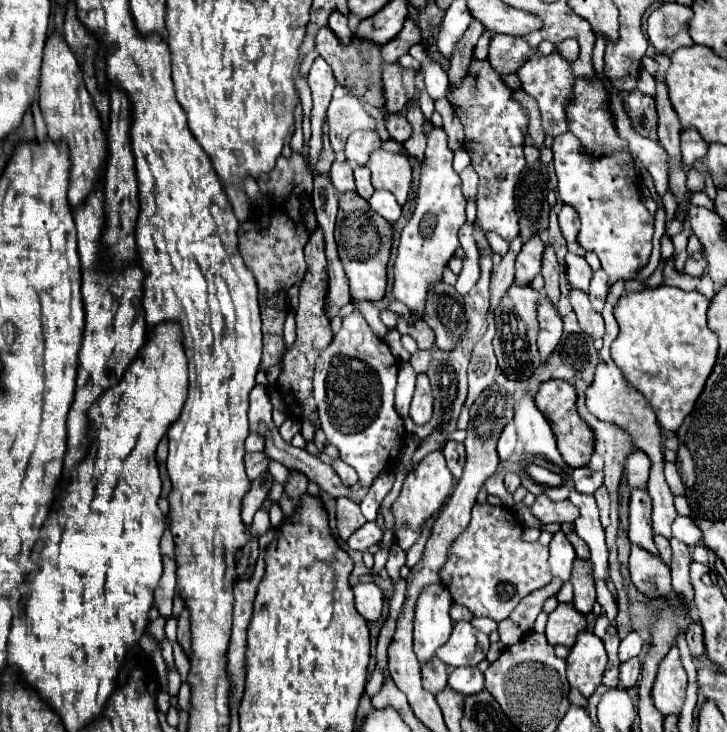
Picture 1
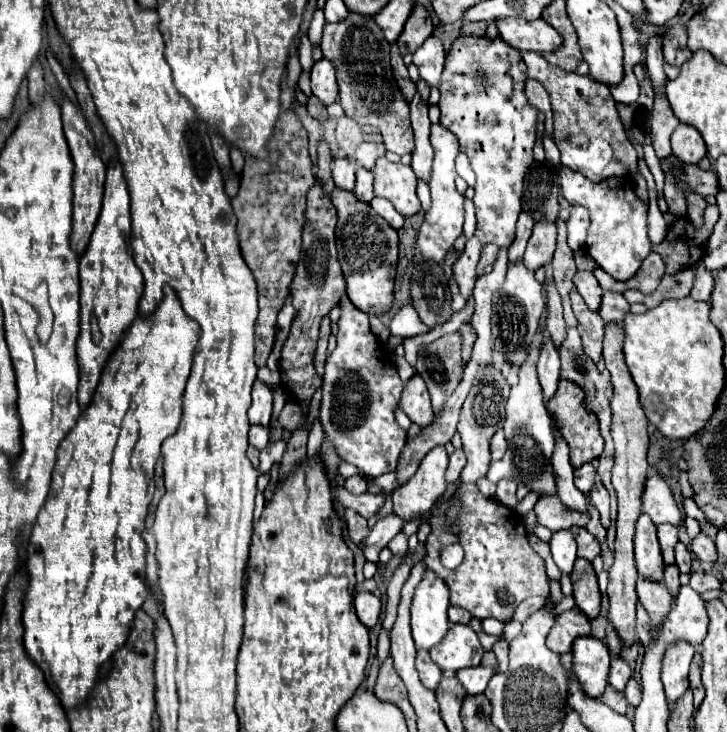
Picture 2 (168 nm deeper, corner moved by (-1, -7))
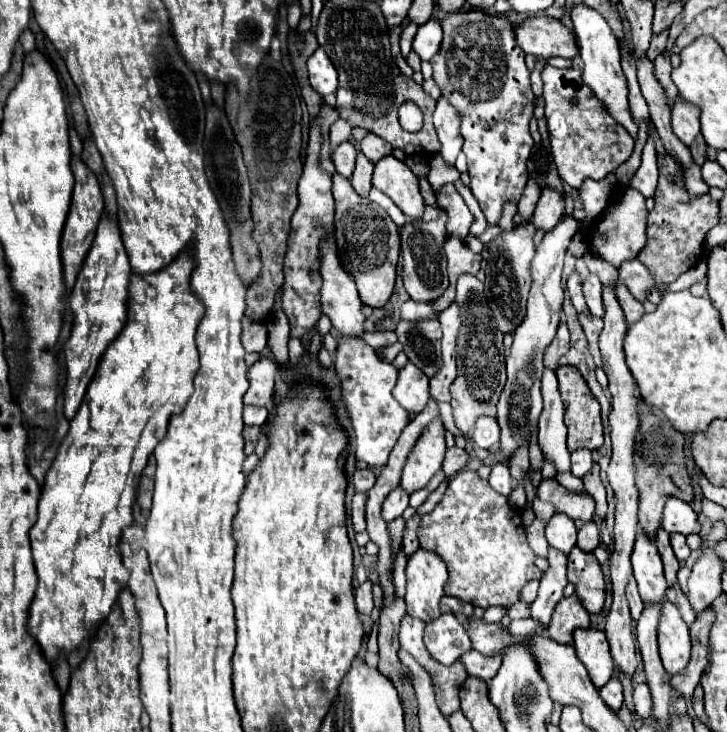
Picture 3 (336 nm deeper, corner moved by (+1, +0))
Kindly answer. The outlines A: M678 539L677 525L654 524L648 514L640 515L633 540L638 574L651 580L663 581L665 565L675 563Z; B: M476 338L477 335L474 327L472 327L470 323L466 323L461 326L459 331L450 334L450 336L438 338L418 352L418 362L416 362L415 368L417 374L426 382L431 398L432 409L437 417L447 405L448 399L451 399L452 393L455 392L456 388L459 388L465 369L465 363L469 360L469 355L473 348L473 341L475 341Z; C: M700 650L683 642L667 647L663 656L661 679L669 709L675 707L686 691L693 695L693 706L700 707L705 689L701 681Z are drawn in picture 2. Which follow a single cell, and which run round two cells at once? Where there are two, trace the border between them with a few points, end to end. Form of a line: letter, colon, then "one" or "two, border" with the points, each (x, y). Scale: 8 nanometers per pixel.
A: two, border (657, 524), (656, 537), (665, 564)
B: two, border (459, 330), (462, 337), (462, 358), (465, 362)
C: two, border (698, 649), (693, 654), (688, 667), (689, 690)

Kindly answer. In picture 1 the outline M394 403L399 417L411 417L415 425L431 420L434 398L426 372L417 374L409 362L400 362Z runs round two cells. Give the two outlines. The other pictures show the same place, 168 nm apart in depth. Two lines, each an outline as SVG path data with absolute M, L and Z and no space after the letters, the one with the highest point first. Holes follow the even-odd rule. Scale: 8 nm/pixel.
M409 362L401 363L395 388L395 409L399 417L407 419L410 412L410 404L413 397L417 372Z
M426 372L416 376L415 389L410 404L409 416L415 425L423 425L431 420L434 398Z

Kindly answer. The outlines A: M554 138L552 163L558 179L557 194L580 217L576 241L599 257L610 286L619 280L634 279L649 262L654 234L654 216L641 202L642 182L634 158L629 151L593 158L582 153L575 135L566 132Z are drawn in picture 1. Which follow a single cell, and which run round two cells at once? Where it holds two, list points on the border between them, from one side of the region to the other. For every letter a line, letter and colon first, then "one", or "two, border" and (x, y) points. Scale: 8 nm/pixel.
A: one

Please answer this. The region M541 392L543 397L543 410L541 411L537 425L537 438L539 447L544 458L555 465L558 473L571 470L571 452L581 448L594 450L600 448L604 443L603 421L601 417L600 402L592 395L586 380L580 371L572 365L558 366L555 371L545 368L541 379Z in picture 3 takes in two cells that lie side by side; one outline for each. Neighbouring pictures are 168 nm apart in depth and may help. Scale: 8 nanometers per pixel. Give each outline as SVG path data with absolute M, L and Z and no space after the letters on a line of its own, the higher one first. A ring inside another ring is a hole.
M572 365L558 366L555 373L559 382L559 393L564 405L564 424L567 428L567 447L570 452L581 448L594 450L600 448L604 443L603 421L601 417L600 402L592 395L586 380L580 371Z
M545 368L541 379L543 410L537 425L537 438L544 458L555 465L558 473L571 470L571 452L567 447L564 405L555 371Z

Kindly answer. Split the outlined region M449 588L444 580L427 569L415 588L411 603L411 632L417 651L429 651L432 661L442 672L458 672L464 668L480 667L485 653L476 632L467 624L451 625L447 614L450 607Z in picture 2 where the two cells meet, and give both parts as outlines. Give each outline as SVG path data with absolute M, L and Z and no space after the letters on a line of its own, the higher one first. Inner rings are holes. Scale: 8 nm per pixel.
M427 569L411 603L411 632L417 651L429 651L447 636L450 606L447 584Z
M454 624L451 625L450 630L447 632L444 640L437 644L435 648L429 650L432 661L439 666L442 672L458 672L464 668L480 667L481 660L485 653L479 637L476 632L467 624Z

